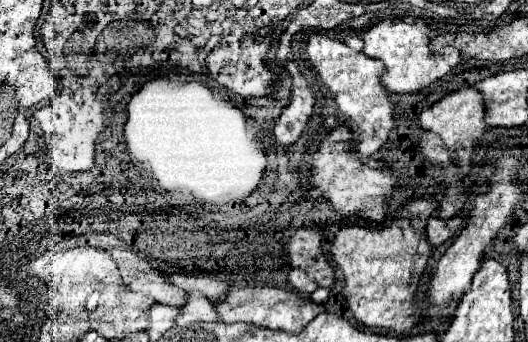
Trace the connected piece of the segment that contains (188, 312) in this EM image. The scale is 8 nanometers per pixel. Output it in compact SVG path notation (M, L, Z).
M200 292L190 294L188 304L178 310L180 310L180 316L176 320L176 326L190 326L194 322L222 322L214 308L214 302Z

